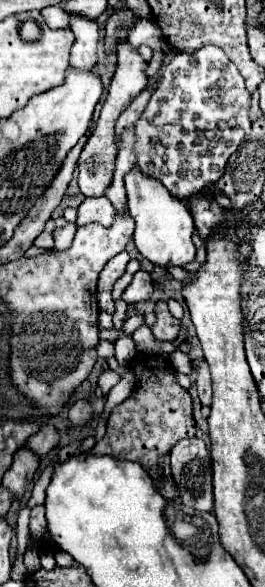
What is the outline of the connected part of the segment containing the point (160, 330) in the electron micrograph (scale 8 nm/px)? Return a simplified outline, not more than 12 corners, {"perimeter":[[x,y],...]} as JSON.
{"perimeter":[[164,301],[156,303],[158,341],[174,341],[180,333],[180,319],[172,317]]}

